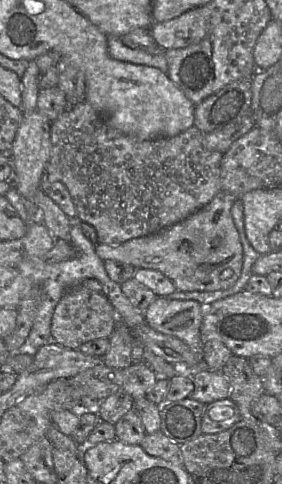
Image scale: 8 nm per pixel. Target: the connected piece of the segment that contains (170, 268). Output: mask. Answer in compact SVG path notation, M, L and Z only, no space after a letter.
M220 191L210 203L186 219L157 233L130 239L119 245L97 243L96 254L103 260L114 260L138 268L158 270L167 276L180 291L217 291L232 287L238 280L243 265L243 247L235 227L231 208L236 197Z

